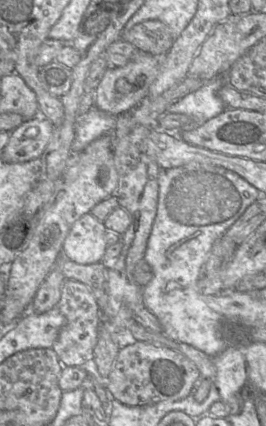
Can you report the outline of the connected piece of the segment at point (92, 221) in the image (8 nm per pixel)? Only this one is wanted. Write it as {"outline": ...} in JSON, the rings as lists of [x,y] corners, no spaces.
{"outline":[[[87,213],[72,225],[61,255],[81,265],[102,262],[107,247],[105,233],[104,222]]]}

